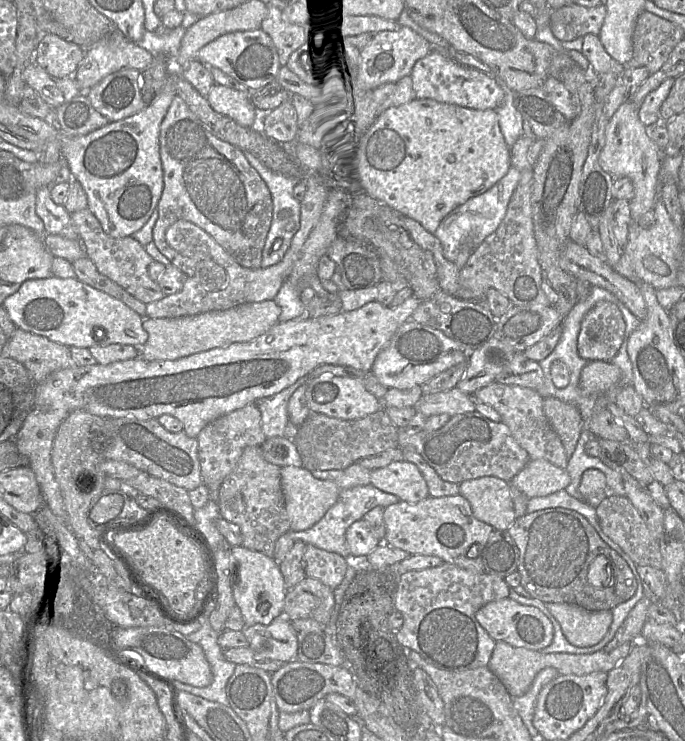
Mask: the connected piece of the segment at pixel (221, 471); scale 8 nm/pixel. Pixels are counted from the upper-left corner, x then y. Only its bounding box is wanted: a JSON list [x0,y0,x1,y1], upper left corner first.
[196,403,267,492]

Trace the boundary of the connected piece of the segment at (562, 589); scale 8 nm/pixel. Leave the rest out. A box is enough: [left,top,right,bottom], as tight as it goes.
[507,507,638,611]

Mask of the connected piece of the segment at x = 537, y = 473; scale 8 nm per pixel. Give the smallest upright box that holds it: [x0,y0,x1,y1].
[509,459,571,498]

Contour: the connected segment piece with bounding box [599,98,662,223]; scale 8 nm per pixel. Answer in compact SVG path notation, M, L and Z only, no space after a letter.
M627 99L609 119L606 140L599 156L600 167L615 180L627 177L634 186L634 198L630 201L632 221L638 223L643 214L654 210L657 184L662 167L661 150L650 139L646 126L640 121L637 105Z

